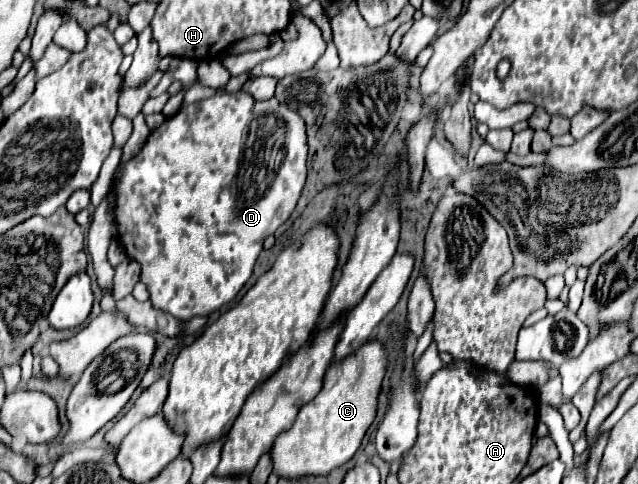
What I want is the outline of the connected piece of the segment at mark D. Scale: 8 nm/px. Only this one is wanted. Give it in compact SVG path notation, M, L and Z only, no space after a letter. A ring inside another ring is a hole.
M245 91L217 93L199 103L185 105L183 111L155 129L141 151L129 159L129 163L115 169L107 193L111 215L117 221L119 241L127 257L141 265L141 281L147 285L153 305L173 317L189 321L195 315L209 315L231 303L253 275L265 237L273 235L293 213L307 177L305 163L305 121L275 99L255 101ZM253 121L275 121L275 127L283 125L283 161L279 163L275 179L263 193L243 193L245 187L239 181L243 177L241 167Z

